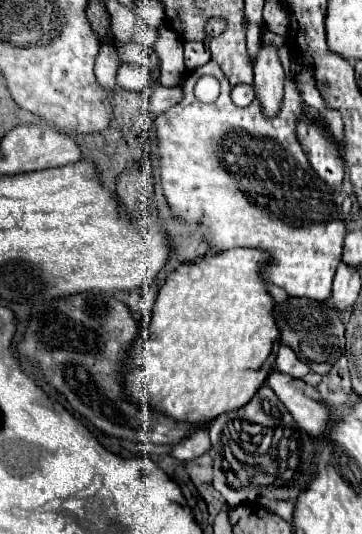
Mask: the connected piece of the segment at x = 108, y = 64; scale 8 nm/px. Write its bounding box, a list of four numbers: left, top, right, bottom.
[95,42,119,88]

